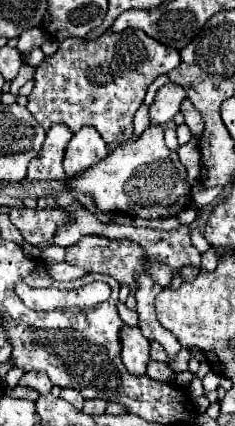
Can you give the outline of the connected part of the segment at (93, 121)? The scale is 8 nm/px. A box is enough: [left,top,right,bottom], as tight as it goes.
[26,29,180,145]

